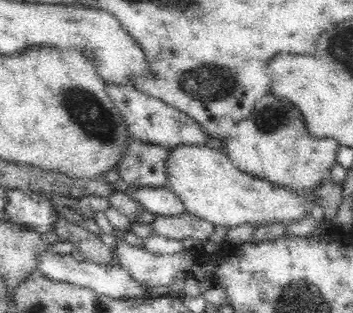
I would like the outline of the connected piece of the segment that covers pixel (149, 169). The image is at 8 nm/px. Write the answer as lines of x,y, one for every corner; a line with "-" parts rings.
133,139
118,165
118,175
126,183
138,187
167,187
165,172
168,150
162,145

